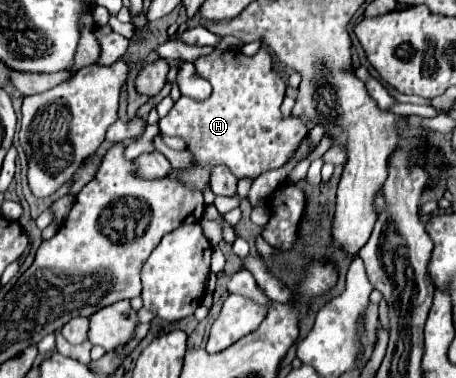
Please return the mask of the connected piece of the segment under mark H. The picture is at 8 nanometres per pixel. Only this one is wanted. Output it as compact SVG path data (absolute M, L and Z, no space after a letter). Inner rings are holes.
M260 48L256 56L244 56L240 50L218 50L194 62L196 72L212 84L210 100L198 102L180 98L174 108L160 118L160 132L178 134L192 154L192 166L170 170L166 178L180 180L186 188L204 192L214 166L224 164L236 178L256 178L266 170L284 166L298 142L306 136L300 118L284 118L280 104L284 100L286 82L272 70L270 54Z

